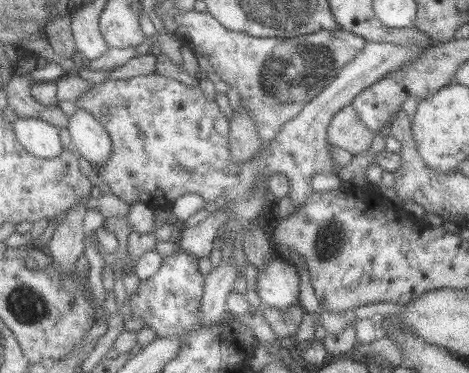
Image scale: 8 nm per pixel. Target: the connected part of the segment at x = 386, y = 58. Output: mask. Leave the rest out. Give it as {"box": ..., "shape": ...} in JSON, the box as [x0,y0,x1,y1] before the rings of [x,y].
{"box":[74,41,432,210],"shape":[[[366,41],[362,51],[359,52],[359,55],[355,55],[355,59],[353,61],[347,62],[347,65],[343,66],[339,73],[329,82],[325,88],[323,88],[316,96],[308,101],[307,104],[301,108],[301,111],[295,118],[291,118],[287,120],[287,123],[281,126],[281,130],[278,132],[276,138],[271,140],[271,146],[264,150],[264,153],[261,154],[259,152],[255,153],[248,161],[242,163],[236,163],[232,161],[232,156],[230,155],[230,150],[228,148],[228,122],[223,113],[219,112],[219,108],[214,100],[207,100],[207,96],[203,95],[203,92],[200,91],[198,87],[188,87],[187,84],[182,84],[179,80],[171,79],[171,76],[159,76],[156,73],[148,76],[130,76],[125,79],[104,79],[100,84],[94,84],[93,88],[89,88],[83,96],[79,96],[77,98],[77,102],[74,103],[75,109],[81,109],[84,112],[89,113],[97,123],[103,126],[105,132],[107,132],[108,138],[111,142],[111,154],[108,158],[107,162],[104,162],[102,166],[98,166],[97,176],[102,180],[103,183],[107,184],[109,187],[109,193],[115,198],[119,198],[119,200],[123,200],[123,202],[127,202],[127,204],[135,203],[135,202],[143,202],[143,204],[149,206],[149,208],[153,210],[169,210],[172,203],[177,200],[177,198],[184,196],[185,194],[192,193],[197,194],[203,198],[205,202],[212,202],[219,198],[223,198],[223,200],[227,200],[227,203],[231,203],[231,201],[237,201],[237,199],[247,199],[249,197],[249,193],[251,190],[254,190],[254,184],[258,182],[258,180],[267,180],[270,174],[274,172],[283,173],[289,179],[291,191],[296,196],[296,205],[301,206],[303,202],[307,202],[307,196],[311,196],[310,180],[315,173],[331,173],[335,172],[334,168],[337,167],[338,170],[340,168],[337,163],[333,159],[331,159],[331,155],[329,155],[328,150],[328,142],[326,136],[327,126],[330,124],[333,116],[344,108],[346,105],[350,105],[350,103],[355,99],[355,96],[358,96],[365,88],[369,88],[373,82],[377,82],[377,80],[383,78],[387,72],[393,72],[395,70],[399,70],[399,68],[403,68],[403,66],[407,66],[409,61],[415,60],[417,56],[421,58],[421,53],[427,48],[432,47],[432,44],[428,44],[428,46],[397,46],[396,44],[389,43],[381,43],[381,42],[369,42]]]}

